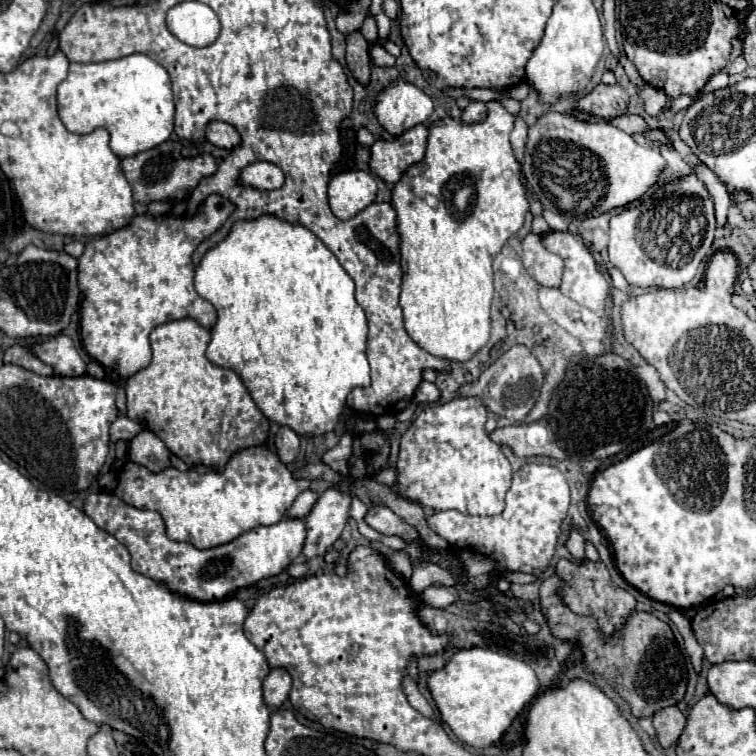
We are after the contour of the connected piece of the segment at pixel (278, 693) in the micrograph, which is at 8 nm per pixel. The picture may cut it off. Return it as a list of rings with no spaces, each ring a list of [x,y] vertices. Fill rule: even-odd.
[[[273,668],[263,680],[263,698],[269,708],[279,708],[291,692],[291,676],[283,668]]]

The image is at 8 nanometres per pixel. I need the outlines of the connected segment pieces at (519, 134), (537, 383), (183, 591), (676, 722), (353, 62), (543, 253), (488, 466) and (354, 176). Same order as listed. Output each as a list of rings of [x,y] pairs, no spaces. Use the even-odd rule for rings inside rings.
[[[515,116],[515,128],[511,132],[511,146],[513,146],[514,154],[516,159],[520,162],[523,159],[523,154],[525,154],[525,140],[527,140],[527,124],[523,118]]]
[[[513,346],[507,350],[475,384],[465,384],[459,388],[459,396],[479,396],[489,400],[489,410],[493,404],[493,412],[501,414],[509,420],[523,420],[539,398],[539,390],[545,382],[545,370],[539,366],[539,360],[527,346]],[[499,408],[499,410],[497,410]]]
[[[109,492],[89,494],[83,502],[83,512],[129,550],[131,568],[135,572],[165,584],[167,590],[175,594],[199,602],[225,600],[227,594],[239,588],[255,586],[263,578],[277,576],[301,554],[305,542],[305,522],[287,516],[273,526],[253,528],[227,544],[199,550],[189,542],[169,540],[165,536],[163,518],[157,512],[129,506]]]
[[[677,706],[663,708],[653,716],[653,726],[655,726],[661,748],[669,748],[679,740],[685,728],[685,716],[679,712]]]
[[[361,32],[347,36],[347,64],[359,82],[369,82],[369,42]]]
[[[527,234],[521,242],[523,248],[523,264],[533,280],[541,286],[559,288],[563,278],[563,260],[557,254],[545,250],[541,238],[537,234]]]
[[[455,398],[447,404],[429,404],[421,410],[421,414],[417,416],[417,420],[409,426],[409,430],[401,436],[401,450],[399,450],[399,462],[397,462],[397,470],[399,470],[399,480],[397,480],[397,488],[393,488],[395,492],[401,494],[401,498],[411,498],[431,510],[459,510],[463,514],[473,514],[473,516],[491,516],[491,514],[501,514],[505,508],[505,492],[511,486],[511,464],[509,460],[503,456],[501,446],[489,440],[489,434],[483,430],[483,424],[487,420],[487,408],[483,406],[483,402],[479,398]]]
[[[341,172],[329,182],[329,206],[341,220],[349,220],[365,210],[377,196],[377,182],[369,172]]]

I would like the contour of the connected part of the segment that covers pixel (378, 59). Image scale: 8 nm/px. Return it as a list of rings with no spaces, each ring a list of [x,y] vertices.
[[[373,46],[371,48],[371,58],[373,58],[375,66],[393,66],[395,64],[395,56],[385,52],[383,46]]]

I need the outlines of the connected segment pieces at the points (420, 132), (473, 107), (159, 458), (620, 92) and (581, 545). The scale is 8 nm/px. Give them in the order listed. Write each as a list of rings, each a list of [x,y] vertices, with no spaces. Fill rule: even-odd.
[[[419,124],[393,140],[377,140],[371,146],[369,170],[387,186],[393,186],[411,164],[423,160],[425,140],[427,140],[425,124]]]
[[[469,102],[469,106],[463,110],[461,120],[463,122],[481,122],[487,116],[487,104],[483,102]]]
[[[147,428],[129,442],[129,458],[135,464],[147,466],[151,472],[171,468],[171,450],[155,432]]]
[[[597,84],[589,94],[575,102],[573,110],[609,122],[619,114],[627,114],[627,104],[629,96],[619,84]]]
[[[577,530],[571,532],[571,538],[567,540],[567,548],[569,548],[571,556],[573,556],[577,562],[583,562],[583,558],[585,558],[585,538],[583,538]]]

